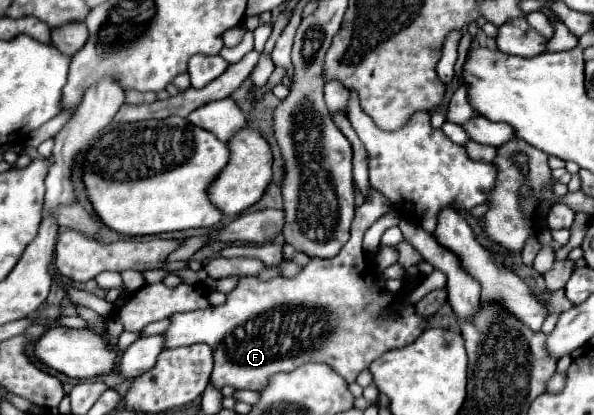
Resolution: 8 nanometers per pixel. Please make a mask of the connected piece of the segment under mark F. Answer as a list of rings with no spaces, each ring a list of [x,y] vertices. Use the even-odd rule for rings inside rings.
[[[378,190],[370,192],[370,200],[356,208],[350,240],[334,258],[310,258],[302,270],[292,278],[240,278],[236,288],[226,296],[226,302],[220,306],[208,306],[196,312],[180,312],[172,316],[170,328],[164,332],[166,348],[190,346],[194,342],[204,342],[214,350],[214,372],[212,384],[216,388],[232,386],[244,390],[262,390],[268,382],[268,376],[278,372],[292,372],[308,362],[324,362],[332,366],[346,382],[354,382],[356,376],[366,370],[374,358],[380,358],[386,350],[402,348],[412,344],[426,328],[428,318],[420,316],[414,306],[404,302],[404,292],[388,292],[378,288],[376,276],[370,274],[366,254],[362,250],[364,232],[386,212],[390,212],[390,202]]]

